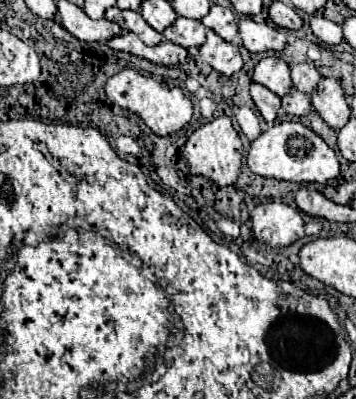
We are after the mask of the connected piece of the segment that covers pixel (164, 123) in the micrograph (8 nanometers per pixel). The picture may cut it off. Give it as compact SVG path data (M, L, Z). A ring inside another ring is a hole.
M121 70L119 74L111 76L105 84L105 92L111 102L137 114L157 136L169 136L169 134L181 130L193 116L193 104L183 94L181 88L177 88L173 84L157 82L153 78L145 78L135 70Z

